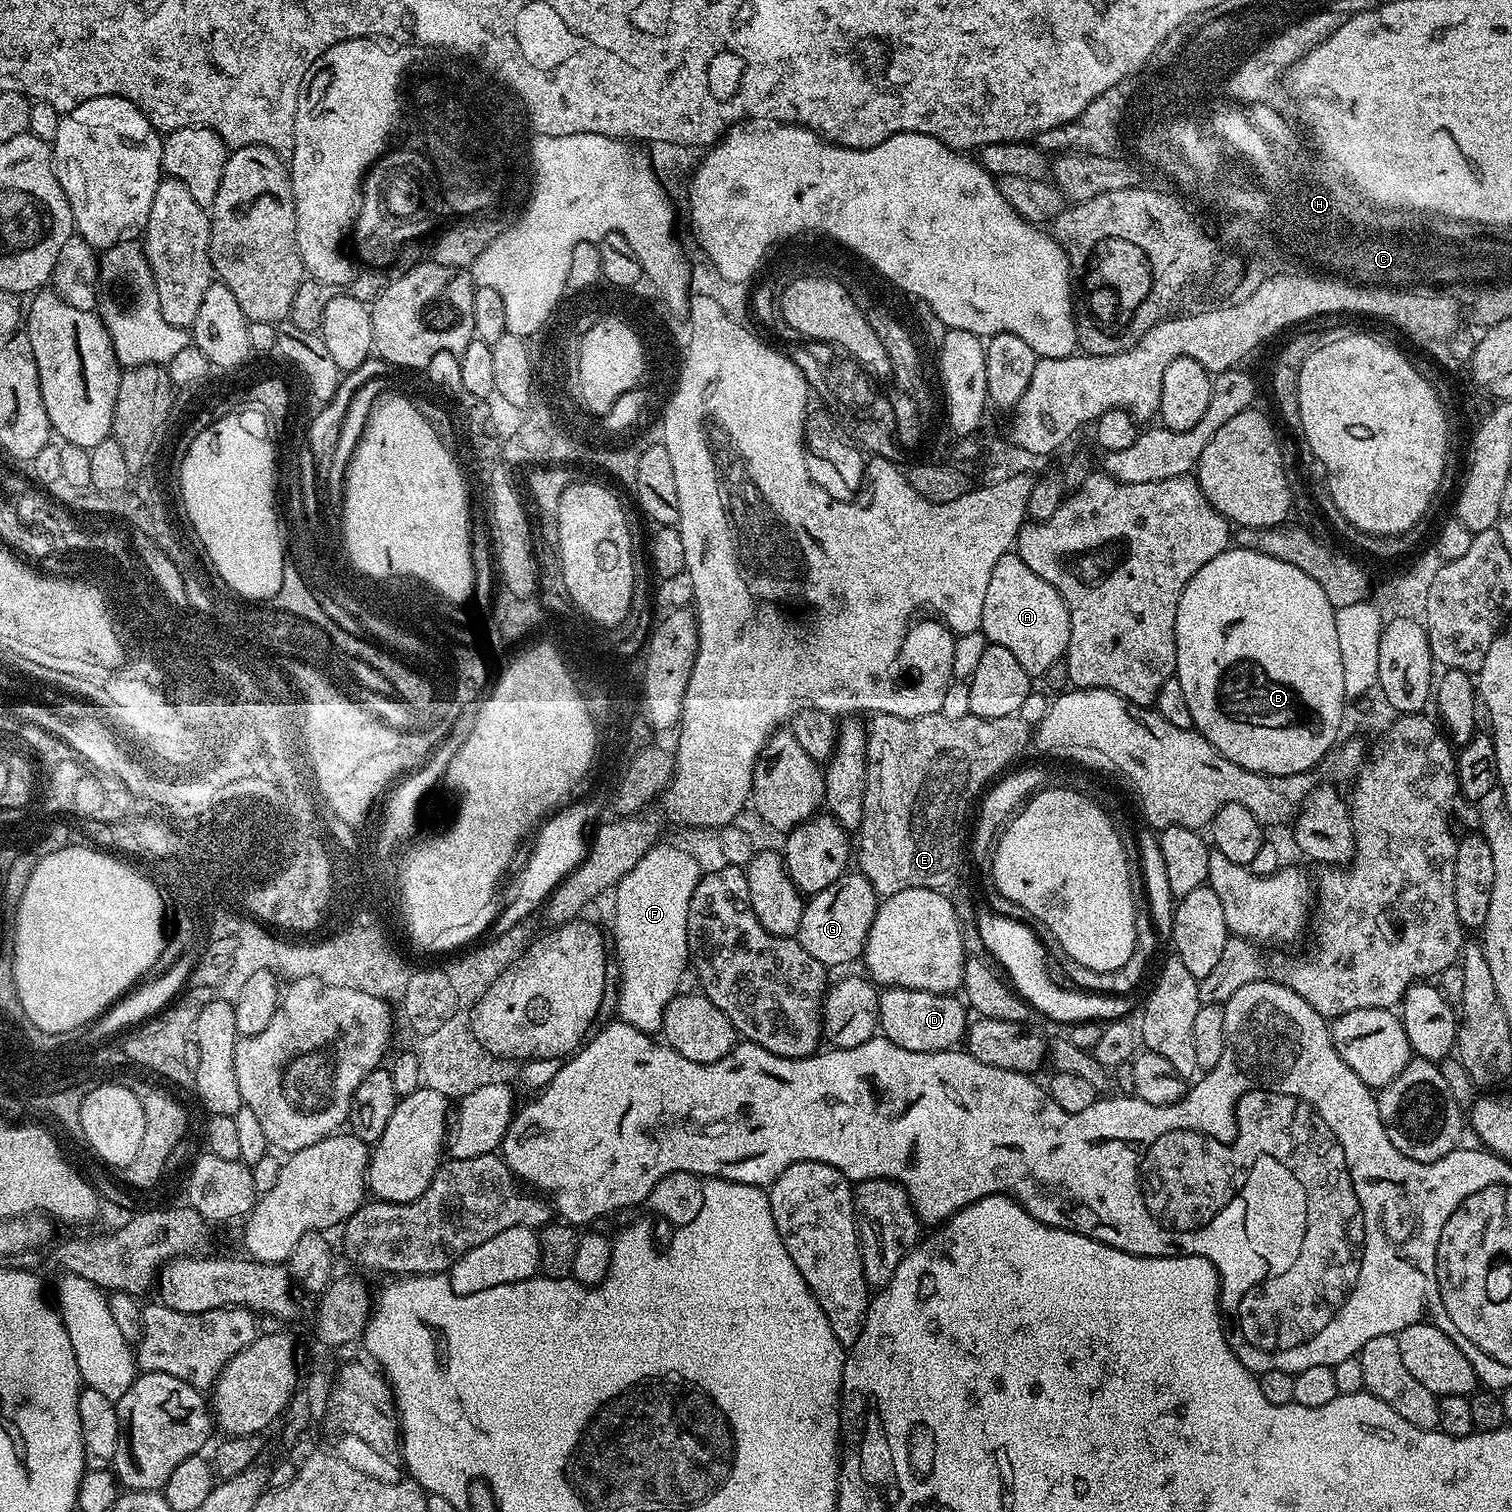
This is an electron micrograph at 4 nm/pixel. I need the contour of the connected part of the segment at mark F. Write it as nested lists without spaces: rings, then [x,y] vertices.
[[[673,851],[666,858],[648,858],[642,864],[642,871],[632,874],[620,892],[620,908],[618,911],[618,940],[620,940],[620,950],[622,950],[622,958],[624,958],[624,966],[619,970],[620,980],[618,980],[619,987],[619,1004],[617,1015],[624,1023],[640,1029],[648,1035],[655,1035],[663,1029],[663,1022],[665,1016],[665,1008],[672,1001],[681,988],[680,982],[684,976],[685,970],[688,970],[690,964],[690,950],[688,942],[688,924],[689,924],[689,906],[690,900],[693,898],[694,890],[697,888],[697,882],[700,881],[702,871],[700,870],[696,860],[690,855],[686,855],[680,851]]]

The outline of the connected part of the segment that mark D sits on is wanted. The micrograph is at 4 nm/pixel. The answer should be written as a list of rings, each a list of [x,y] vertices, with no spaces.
[[[885,987],[880,992],[880,1027],[885,1040],[915,1052],[947,1052],[965,1039],[970,1023],[970,1012],[955,995],[919,992],[909,988]]]

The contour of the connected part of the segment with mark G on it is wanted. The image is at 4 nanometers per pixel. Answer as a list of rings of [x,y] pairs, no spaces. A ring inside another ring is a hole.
[[[849,870],[839,876],[826,890],[813,892],[807,897],[795,939],[810,958],[818,958],[826,966],[859,961],[864,955],[866,938],[874,922],[878,897],[874,886],[859,870]]]

